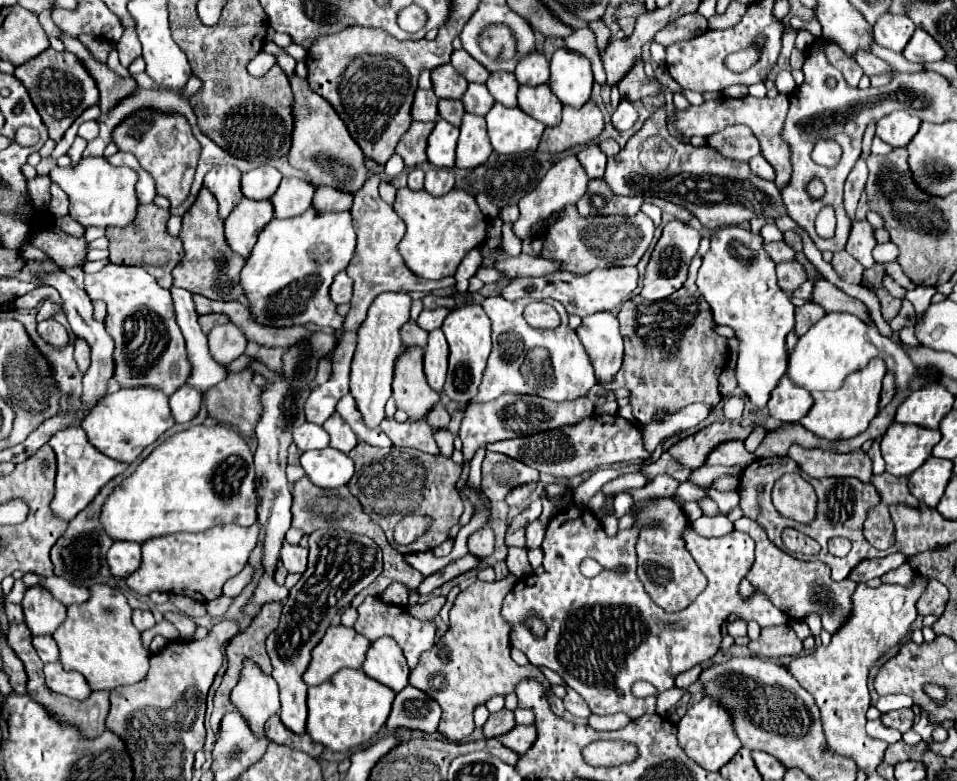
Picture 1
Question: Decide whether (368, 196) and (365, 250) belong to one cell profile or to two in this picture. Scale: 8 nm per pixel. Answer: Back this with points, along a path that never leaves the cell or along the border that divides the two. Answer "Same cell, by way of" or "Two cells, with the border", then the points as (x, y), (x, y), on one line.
Same cell, by way of (362, 224)

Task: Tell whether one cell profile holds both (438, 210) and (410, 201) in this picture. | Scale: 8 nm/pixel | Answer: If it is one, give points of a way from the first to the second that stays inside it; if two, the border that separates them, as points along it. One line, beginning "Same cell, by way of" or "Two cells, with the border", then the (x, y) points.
Same cell, by way of (425, 210)

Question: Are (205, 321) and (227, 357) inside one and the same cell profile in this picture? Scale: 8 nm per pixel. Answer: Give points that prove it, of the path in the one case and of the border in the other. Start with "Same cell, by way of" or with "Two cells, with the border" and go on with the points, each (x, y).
Two cells, with the border (207, 335), (216, 326), (228, 323), (229, 321)

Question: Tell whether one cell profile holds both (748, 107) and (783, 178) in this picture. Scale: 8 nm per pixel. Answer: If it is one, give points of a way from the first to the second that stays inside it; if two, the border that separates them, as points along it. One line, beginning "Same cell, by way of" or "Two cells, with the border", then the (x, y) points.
Same cell, by way of (774, 153)

